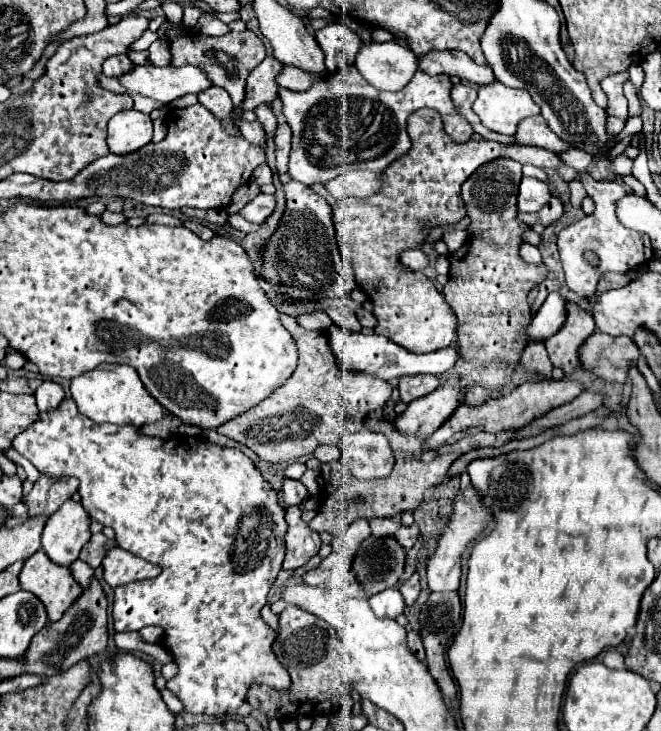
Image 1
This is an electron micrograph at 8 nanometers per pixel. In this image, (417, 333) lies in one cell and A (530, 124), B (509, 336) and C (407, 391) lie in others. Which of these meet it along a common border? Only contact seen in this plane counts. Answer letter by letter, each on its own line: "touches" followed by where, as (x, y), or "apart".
A: touches (539, 147)
B: touches (476, 170)
C: apart

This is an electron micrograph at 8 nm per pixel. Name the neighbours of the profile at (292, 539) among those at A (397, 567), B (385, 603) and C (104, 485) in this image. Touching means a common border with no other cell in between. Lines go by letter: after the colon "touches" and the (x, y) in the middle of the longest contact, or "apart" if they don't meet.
A: apart
B: apart
C: touches (285, 537)

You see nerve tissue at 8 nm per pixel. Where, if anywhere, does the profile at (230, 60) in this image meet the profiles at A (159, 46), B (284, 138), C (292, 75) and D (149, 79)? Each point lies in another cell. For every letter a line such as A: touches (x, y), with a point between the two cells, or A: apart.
A: touches (170, 53)
B: apart
C: apart
D: touches (196, 67)

